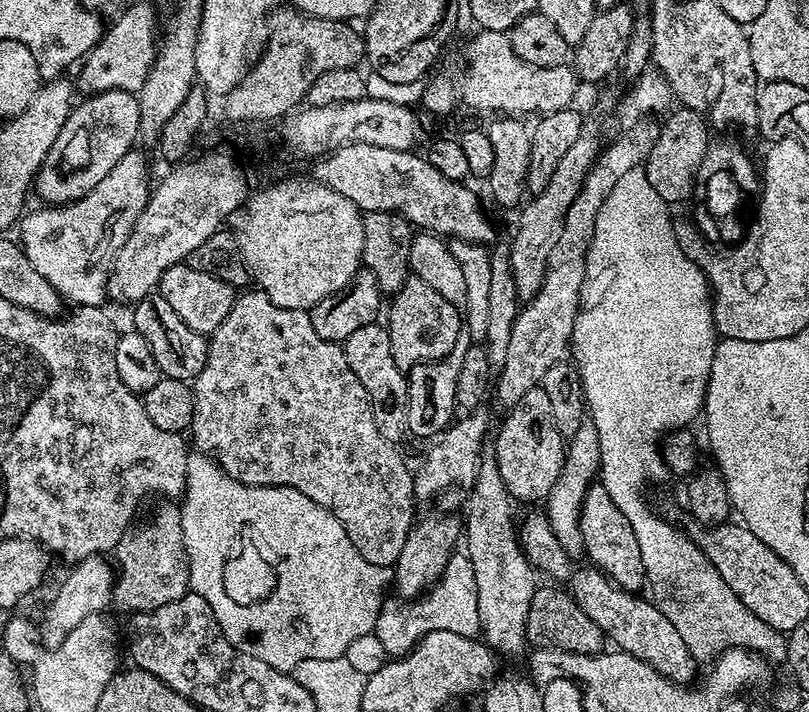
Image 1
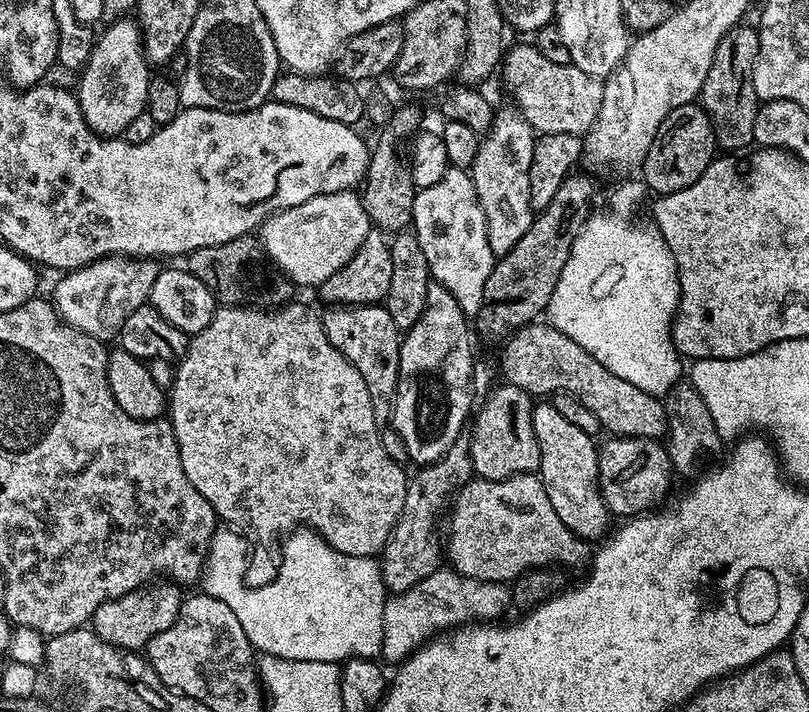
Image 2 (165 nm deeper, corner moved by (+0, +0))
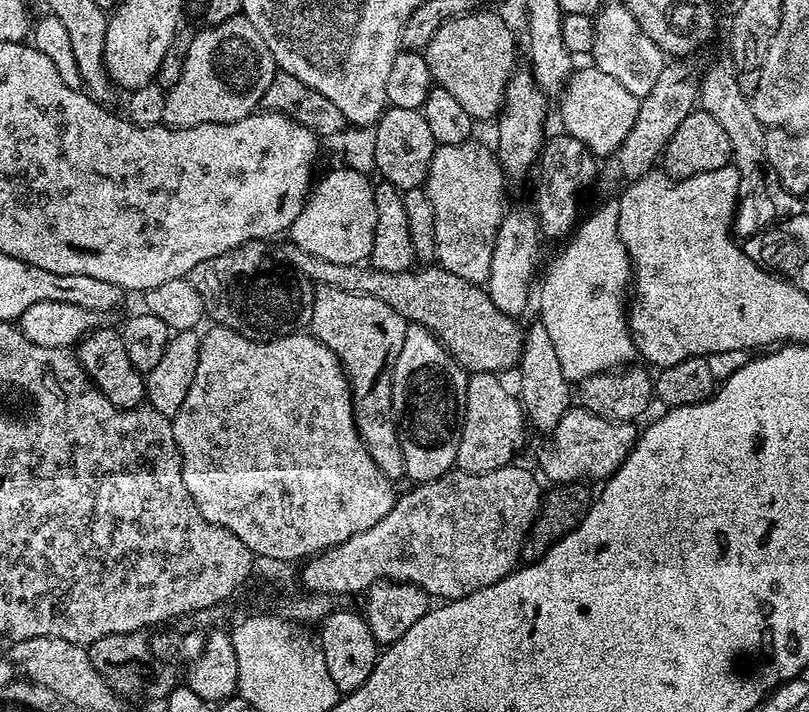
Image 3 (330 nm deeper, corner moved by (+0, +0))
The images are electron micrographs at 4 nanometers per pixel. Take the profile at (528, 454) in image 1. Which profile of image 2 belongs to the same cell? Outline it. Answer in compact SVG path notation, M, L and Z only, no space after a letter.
M504 382L501 385L489 394L481 408L479 405L475 409L470 424L472 436L468 440L468 453L473 473L482 480L505 480L527 472L535 473L540 466L538 438L534 438L532 421L533 397L513 384Z

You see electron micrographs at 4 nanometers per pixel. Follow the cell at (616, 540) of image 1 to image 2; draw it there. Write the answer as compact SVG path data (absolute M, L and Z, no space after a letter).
M551 402L533 403L532 421L540 455L538 475L546 490L546 498L550 498L550 506L554 506L558 518L562 518L564 525L576 536L589 542L603 541L610 532L610 513L598 482L600 454L597 441L586 434L586 430L573 426Z

